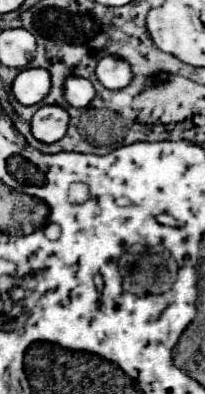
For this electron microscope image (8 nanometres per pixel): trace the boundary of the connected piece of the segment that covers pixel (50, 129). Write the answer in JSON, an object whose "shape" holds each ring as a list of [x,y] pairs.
{"shape":[[[43,105],[31,119],[31,133],[41,143],[55,143],[67,131],[69,115],[63,107],[57,105]]]}

